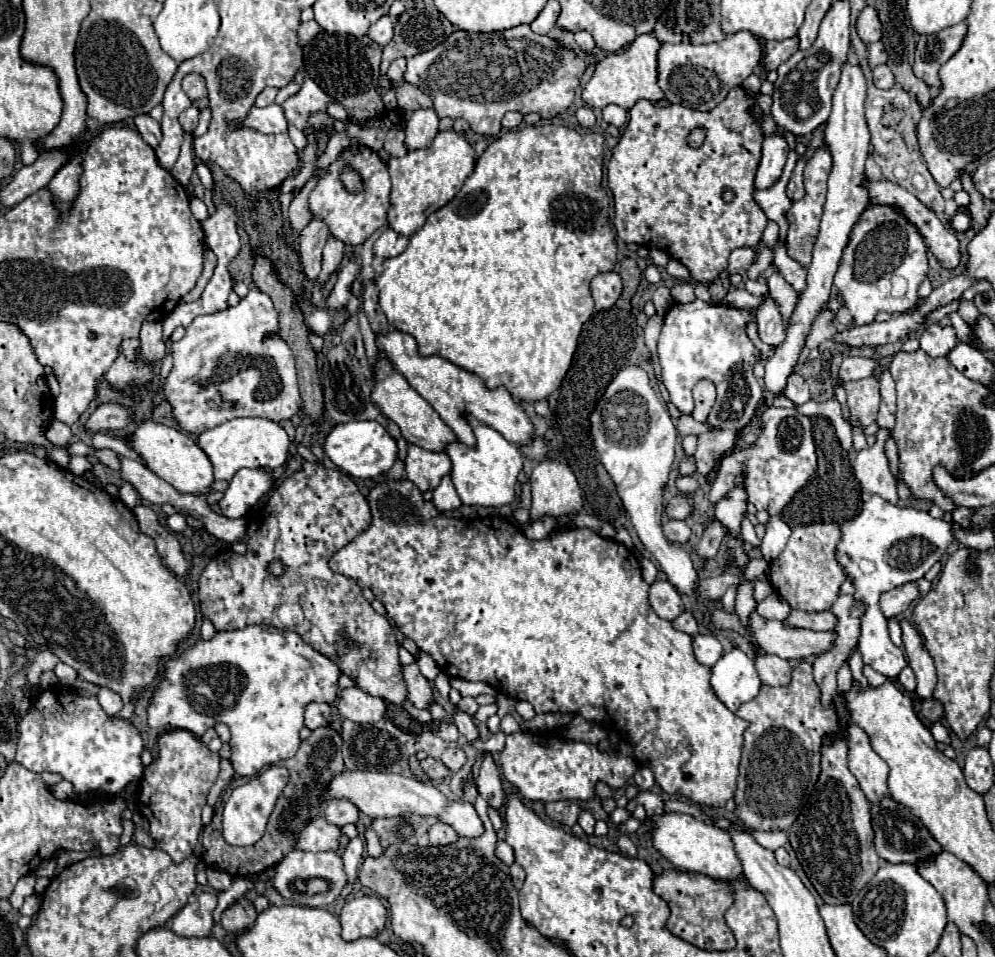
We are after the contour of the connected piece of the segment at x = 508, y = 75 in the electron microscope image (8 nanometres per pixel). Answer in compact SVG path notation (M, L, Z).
M529 24L491 34L457 30L441 46L409 58L403 78L431 96L439 118L465 118L473 132L497 136L505 112L537 112L541 118L563 114L573 104L579 80L589 66L587 56L575 54L549 36L533 34Z

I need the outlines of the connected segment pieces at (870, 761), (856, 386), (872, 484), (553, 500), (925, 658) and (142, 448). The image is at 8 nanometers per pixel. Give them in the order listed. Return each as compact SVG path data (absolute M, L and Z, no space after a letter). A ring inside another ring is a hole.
M847 726L847 746L849 746L849 770L859 780L861 790L867 800L879 804L887 796L887 774L889 766L871 748L867 734L857 726Z
M863 378L859 382L843 382L847 390L847 404L851 408L851 424L861 422L865 428L877 419L879 411L879 382L877 378Z
M879 428L875 434L875 444L857 452L853 468L855 476L861 482L863 492L877 494L891 504L897 504L897 480L889 468L889 460L885 456L885 442L891 436L887 428Z
M541 462L533 470L529 482L533 492L531 520L539 520L543 516L559 518L583 508L579 482L567 464Z
M901 620L901 630L903 630L903 646L907 652L907 660L911 670L917 676L917 690L915 694L919 698L933 698L933 690L937 684L937 674L935 674L935 664L929 652L923 646L922 637L915 630L913 624L907 620Z
M147 420L131 434L131 438L133 442L129 446L141 454L149 470L153 470L165 482L169 482L177 492L195 494L195 496L205 496L211 492L211 484L215 482L213 466L207 454L197 446L197 442L189 434L183 434L175 428Z

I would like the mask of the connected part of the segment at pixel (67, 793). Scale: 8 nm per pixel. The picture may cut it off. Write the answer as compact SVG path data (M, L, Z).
M61 780L61 782L57 782L55 786L51 786L51 792L53 792L53 796L59 798L59 800L71 800L73 794L75 794L73 784L71 784L69 780Z

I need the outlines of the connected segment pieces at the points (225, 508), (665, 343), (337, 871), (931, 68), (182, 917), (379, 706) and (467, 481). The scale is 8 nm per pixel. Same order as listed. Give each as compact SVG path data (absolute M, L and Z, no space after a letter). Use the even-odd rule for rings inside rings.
M241 468L219 502L221 514L227 518L245 516L249 508L253 508L271 490L271 486L273 476L265 468Z
M697 298L687 304L671 306L671 310L665 314L665 322L657 340L657 354L663 370L663 384L680 412L692 414L692 390L699 380L705 378L717 384L737 362L759 362L759 350L745 332L749 322L757 322L755 310L707 304Z
M291 850L285 860L277 866L275 870L275 890L291 900L291 902L297 902L297 904L305 904L305 906L313 906L313 908L323 908L327 904L331 904L343 890L347 878L345 878L345 872L343 872L343 860L337 852L305 852L305 850ZM311 878L321 878L329 884L327 892L319 892L319 894L307 894L307 888L305 888L305 882L311 880Z
M959 22L937 34L923 34L917 40L913 72L917 78L925 80L929 86L939 88L939 68L959 50L967 32L967 24Z
M201 892L187 902L171 920L171 930L179 936L209 936L213 928L213 910L217 906L217 894Z
M343 688L337 710L343 718L359 724L373 724L385 716L385 700L363 692L361 688Z
M469 416L469 422L473 426L477 446L469 448L461 442L447 446L447 456L453 462L451 480L455 484L455 490L465 506L485 506L485 508L499 508L507 506L515 500L515 486L517 476L523 470L523 456L519 454L517 446L507 442L497 430L481 424L473 416Z

